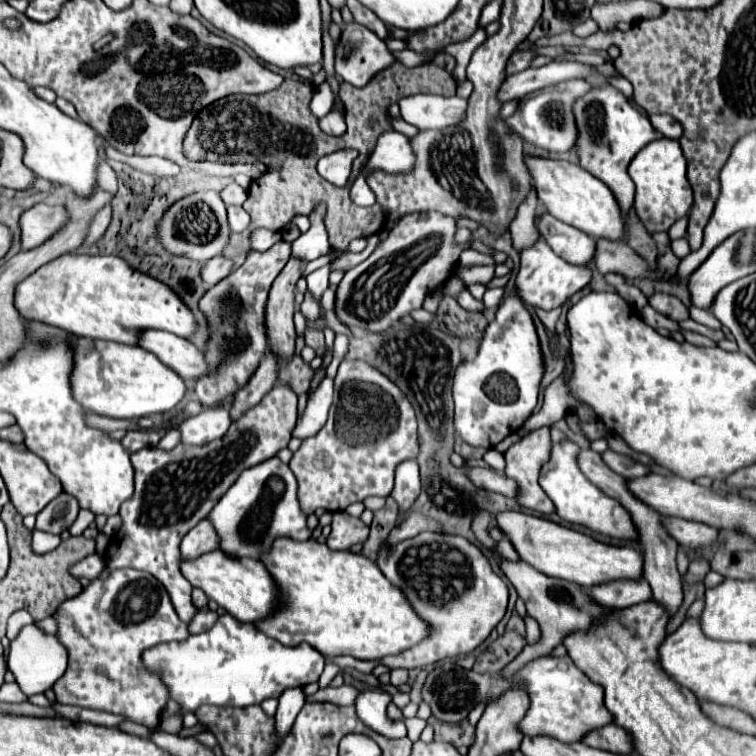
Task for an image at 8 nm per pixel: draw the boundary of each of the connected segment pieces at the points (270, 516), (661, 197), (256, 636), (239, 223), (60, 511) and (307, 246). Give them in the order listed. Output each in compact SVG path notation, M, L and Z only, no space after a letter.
M278 457L242 471L220 503L210 511L208 519L220 535L220 549L232 557L258 559L280 535L296 541L306 541L312 535L296 497L296 477Z
M658 139L648 143L630 163L628 173L636 183L636 213L644 223L646 231L658 233L668 231L674 221L684 217L692 207L692 187L686 179L686 159L680 143L672 139Z
M222 615L210 631L204 631L200 635L190 635L182 643L176 641L162 643L144 651L144 663L148 669L162 673L162 679L170 689L170 697L184 711L196 711L200 705L220 705L220 707L260 705L268 697L280 697L280 693L286 687L302 687L318 681L324 669L324 657L308 643L300 643L296 647L282 645L280 641L260 633L254 623L242 623L232 615Z
M230 205L228 207L228 223L230 223L232 231L244 231L248 227L248 223L250 223L250 217L242 207Z
M62 493L62 495L58 495L58 499L54 499L52 503L48 503L36 515L36 529L60 535L62 531L70 529L70 525L74 523L78 511L80 511L78 501L72 495Z
M318 203L308 215L312 222L310 229L292 242L292 256L304 261L304 267L310 261L326 255L330 250L328 234L324 225L324 203Z

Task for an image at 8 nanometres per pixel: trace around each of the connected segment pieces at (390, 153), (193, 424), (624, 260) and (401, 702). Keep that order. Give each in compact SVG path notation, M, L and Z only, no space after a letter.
M384 131L376 141L376 149L364 173L368 173L370 169L382 169L386 173L410 171L412 163L414 163L414 153L410 151L408 137L396 131Z
M206 409L208 413L200 413L190 417L180 425L182 431L182 443L188 445L206 445L214 439L224 437L228 427L232 425L230 411L228 409Z
M598 239L592 261L602 275L620 273L626 279L658 277L654 271L648 271L648 263L636 251L632 251L624 241Z
M382 684L380 689L390 693L390 695L392 695L392 701L394 701L400 709L402 709L402 707L406 707L406 705L410 703L410 697L408 697L406 693L401 693L395 686L390 684Z

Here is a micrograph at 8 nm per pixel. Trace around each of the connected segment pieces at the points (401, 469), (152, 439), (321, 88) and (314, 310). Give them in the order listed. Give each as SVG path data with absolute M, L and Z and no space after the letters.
M416 459L404 461L396 467L396 481L390 495L398 503L399 513L406 513L416 501L420 495L420 473Z
M160 429L160 431L128 431L120 443L122 447L128 451L128 453L134 453L142 447L156 447L158 441L166 435L166 429Z
M328 81L320 83L320 85L316 87L316 93L314 93L312 103L310 103L310 109L314 111L314 115L316 115L316 117L328 115L330 109L332 109L332 105L334 105L334 97L336 97L336 95L334 95L334 91L330 89Z
M306 293L306 297L304 297L304 301L302 301L302 305L300 305L300 313L304 315L304 319L308 321L316 321L316 317L318 317L318 303L310 297L310 293Z

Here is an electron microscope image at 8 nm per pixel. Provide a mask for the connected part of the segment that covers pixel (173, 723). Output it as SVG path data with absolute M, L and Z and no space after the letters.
M174 713L162 719L162 729L170 733L180 733L182 731L182 713Z

